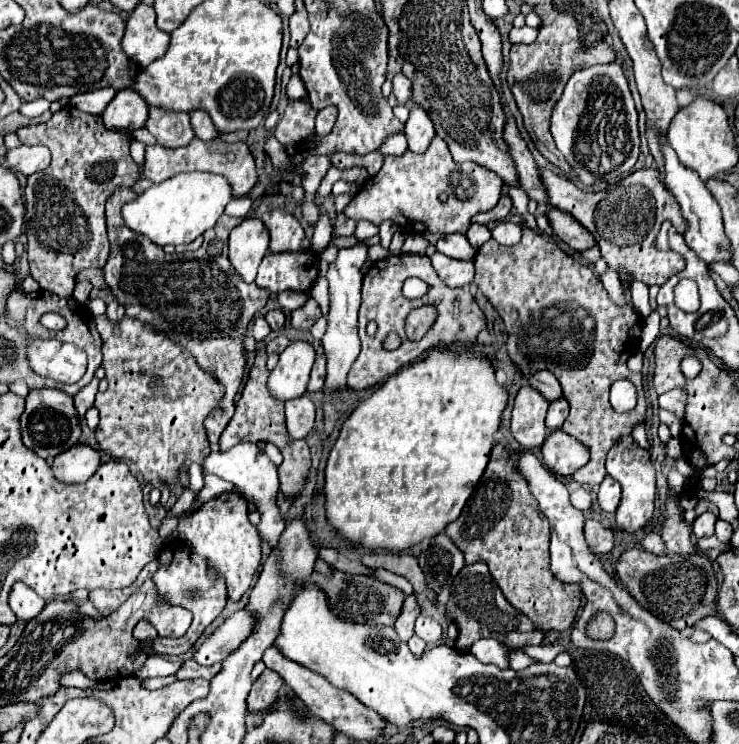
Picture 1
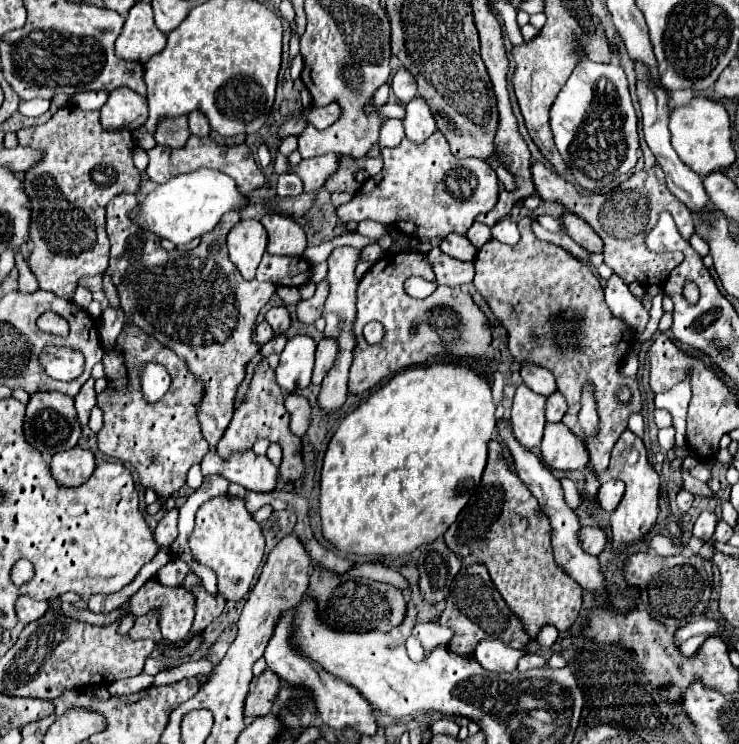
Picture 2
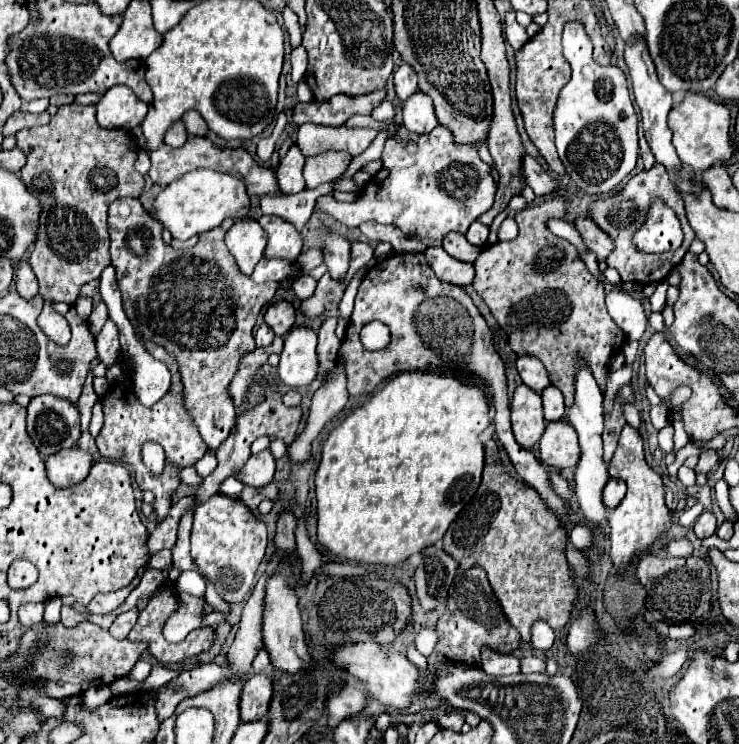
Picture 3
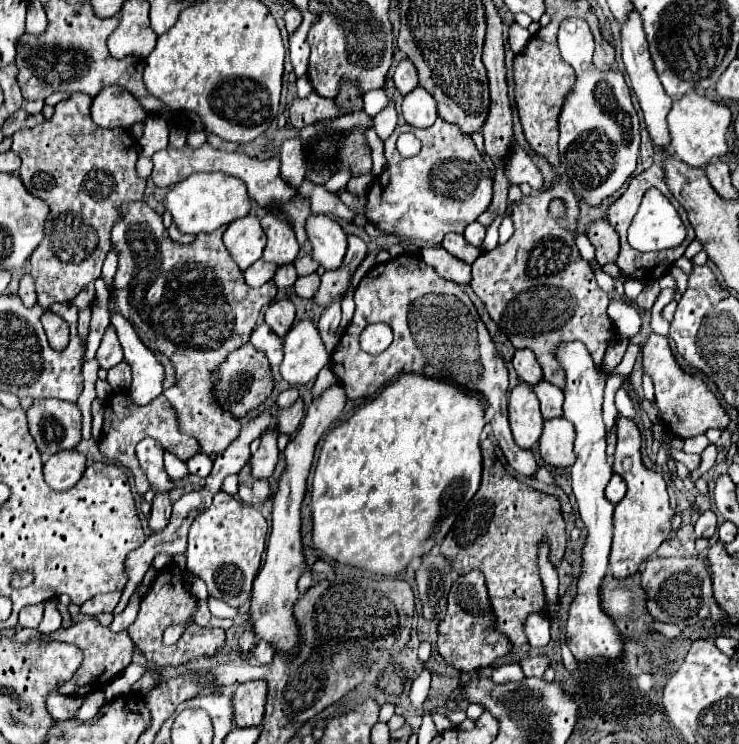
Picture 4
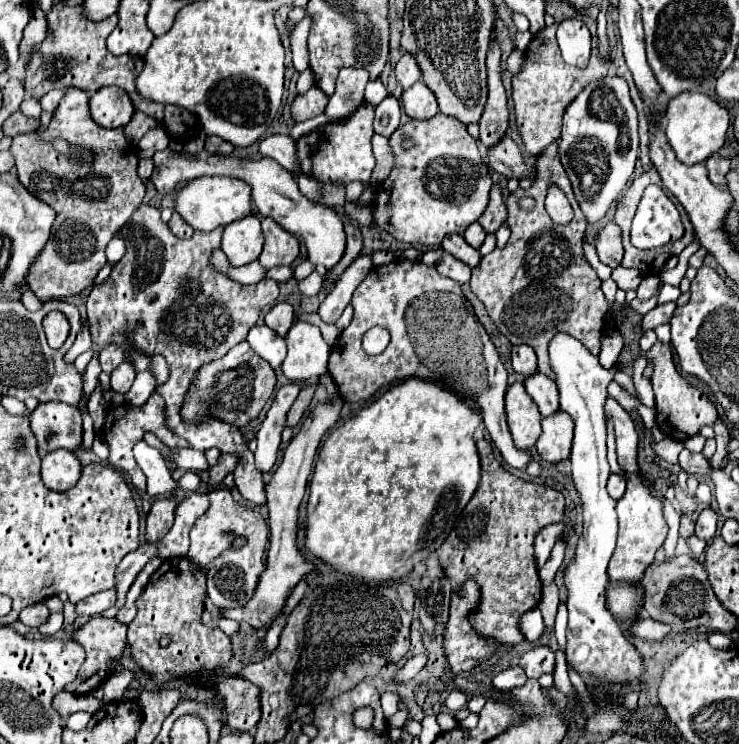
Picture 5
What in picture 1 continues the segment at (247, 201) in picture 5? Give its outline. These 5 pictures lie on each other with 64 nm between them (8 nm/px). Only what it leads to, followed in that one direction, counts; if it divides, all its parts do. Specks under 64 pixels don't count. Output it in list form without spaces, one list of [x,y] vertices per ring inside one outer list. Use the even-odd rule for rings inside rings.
[[[188,172],[176,174],[162,184],[150,186],[134,202],[124,204],[122,216],[128,228],[148,236],[158,246],[190,244],[218,222],[232,198],[232,186],[224,176],[212,172]]]

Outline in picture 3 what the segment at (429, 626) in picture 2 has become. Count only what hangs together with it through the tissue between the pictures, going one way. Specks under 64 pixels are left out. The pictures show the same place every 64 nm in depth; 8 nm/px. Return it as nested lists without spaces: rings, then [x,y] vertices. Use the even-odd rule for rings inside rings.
[[[424,628],[416,634],[416,648],[422,648],[422,654],[430,656],[434,646],[436,646],[436,640],[438,640],[436,632],[432,628]]]

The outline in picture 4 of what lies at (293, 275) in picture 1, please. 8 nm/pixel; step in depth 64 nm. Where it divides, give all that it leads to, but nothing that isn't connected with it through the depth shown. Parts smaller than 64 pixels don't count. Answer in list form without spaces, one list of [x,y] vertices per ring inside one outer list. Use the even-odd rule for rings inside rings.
[[[258,260],[258,262],[254,262],[248,270],[244,270],[242,276],[244,276],[244,282],[246,282],[248,286],[258,288],[258,286],[266,284],[268,280],[272,280],[276,268],[278,268],[276,264],[264,264],[262,260]]]

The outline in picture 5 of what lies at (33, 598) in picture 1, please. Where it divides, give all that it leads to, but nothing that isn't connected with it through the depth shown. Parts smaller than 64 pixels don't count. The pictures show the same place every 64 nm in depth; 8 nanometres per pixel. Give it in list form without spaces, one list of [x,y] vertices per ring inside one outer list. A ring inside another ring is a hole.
[[[38,602],[38,604],[32,604],[20,612],[20,622],[38,626],[38,624],[44,624],[48,620],[48,616],[50,616],[50,610],[46,608],[46,604]]]

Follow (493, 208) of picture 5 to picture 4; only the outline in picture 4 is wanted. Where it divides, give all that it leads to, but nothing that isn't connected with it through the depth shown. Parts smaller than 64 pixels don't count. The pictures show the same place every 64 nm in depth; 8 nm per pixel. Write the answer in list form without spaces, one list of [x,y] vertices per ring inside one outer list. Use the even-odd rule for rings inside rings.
[[[500,164],[496,166],[496,176],[494,176],[494,196],[492,196],[492,204],[488,206],[488,210],[478,218],[478,222],[488,228],[496,216],[502,216],[508,212],[508,186],[510,182],[506,180],[504,172],[500,172]]]

